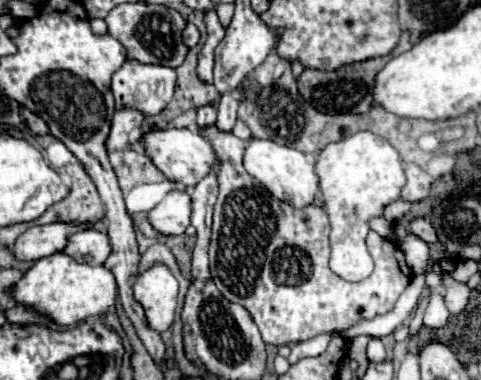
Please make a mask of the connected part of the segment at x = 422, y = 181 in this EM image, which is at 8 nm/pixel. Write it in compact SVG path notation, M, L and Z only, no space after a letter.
M406 164L404 170L406 170L406 186L402 188L402 200L410 202L410 204L426 200L430 186L434 182L432 176L416 164Z

